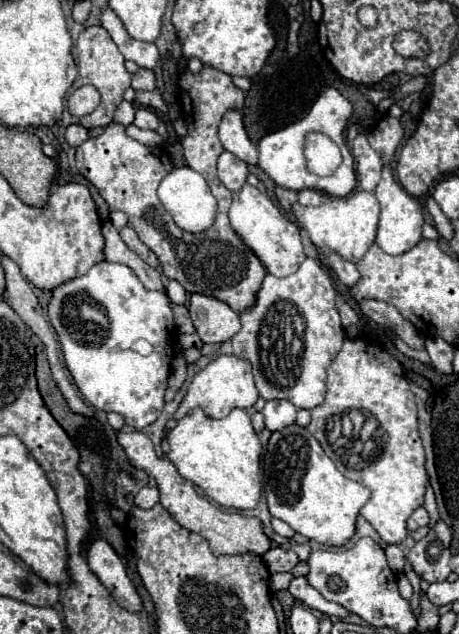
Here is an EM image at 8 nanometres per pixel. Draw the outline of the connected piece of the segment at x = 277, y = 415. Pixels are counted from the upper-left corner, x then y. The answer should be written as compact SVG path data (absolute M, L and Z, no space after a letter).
M268 401L262 415L268 431L280 431L296 423L296 407L290 401Z

